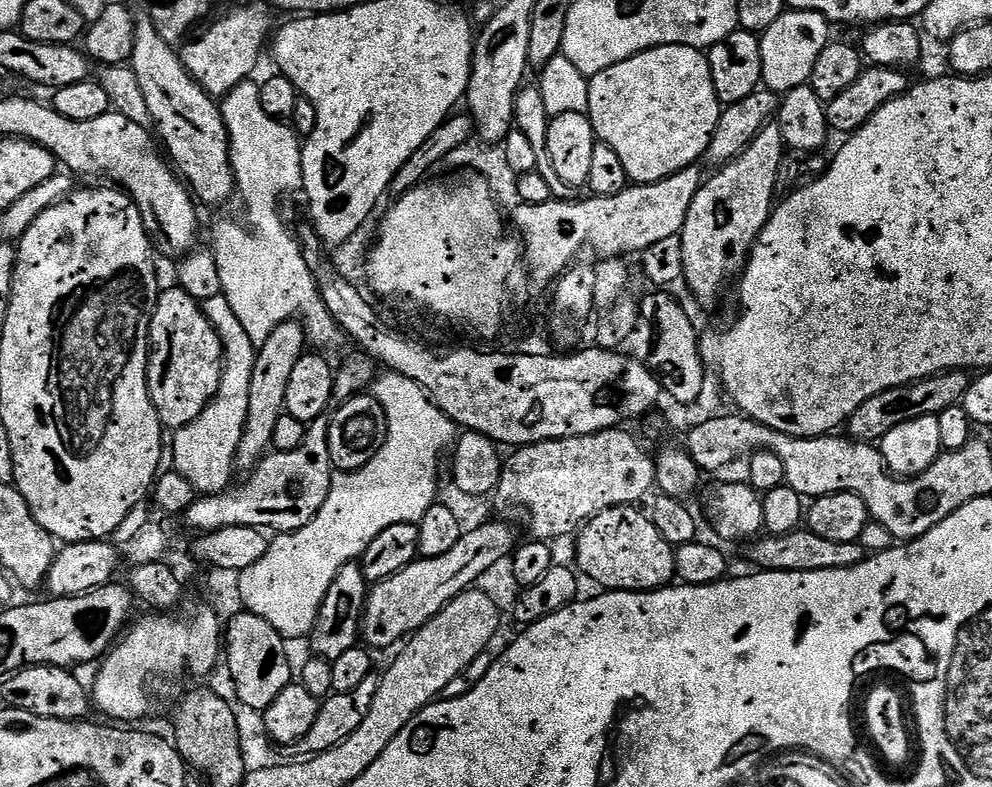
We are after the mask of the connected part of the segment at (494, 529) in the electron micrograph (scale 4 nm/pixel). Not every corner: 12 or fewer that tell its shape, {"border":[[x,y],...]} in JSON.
{"border":[[480,524],[369,591],[362,640],[417,632],[518,547]]}

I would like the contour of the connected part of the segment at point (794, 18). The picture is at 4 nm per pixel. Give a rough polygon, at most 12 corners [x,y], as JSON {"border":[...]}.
{"border":[[786,10],[760,36],[762,84],[783,94],[812,79],[830,42],[817,12]]}

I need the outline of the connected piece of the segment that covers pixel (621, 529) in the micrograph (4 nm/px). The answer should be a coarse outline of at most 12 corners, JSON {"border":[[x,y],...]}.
{"border":[[636,506],[581,527],[575,567],[601,589],[655,592],[676,548]]}

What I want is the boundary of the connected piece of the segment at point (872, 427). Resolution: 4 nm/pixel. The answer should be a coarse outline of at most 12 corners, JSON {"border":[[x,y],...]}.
{"border":[[967,371],[939,372],[874,394],[848,420],[879,442],[910,418],[960,404]]}

